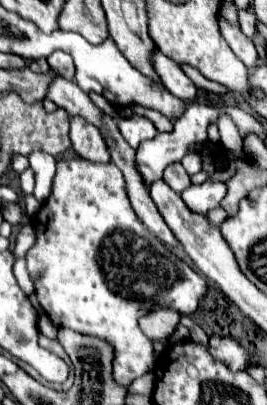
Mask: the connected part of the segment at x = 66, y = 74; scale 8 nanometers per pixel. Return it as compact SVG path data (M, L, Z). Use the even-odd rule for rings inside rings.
M53 52L51 56L47 56L47 62L51 68L55 68L63 78L67 80L73 80L73 74L75 74L75 66L73 66L73 58L67 54L67 52Z

